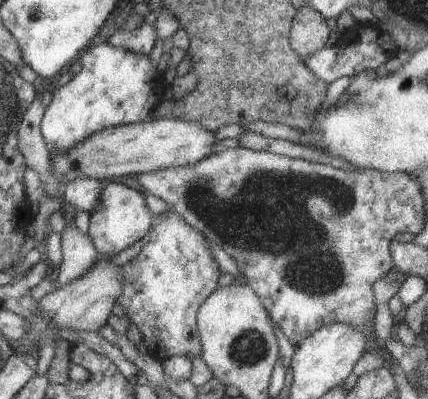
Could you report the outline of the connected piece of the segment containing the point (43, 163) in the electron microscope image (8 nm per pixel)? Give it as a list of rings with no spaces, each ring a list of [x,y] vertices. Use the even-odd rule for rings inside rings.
[[[36,98],[31,104],[31,108],[24,115],[23,123],[19,132],[21,149],[27,166],[38,172],[42,182],[46,187],[47,198],[44,201],[61,195],[63,199],[63,186],[51,171],[51,150],[41,133],[41,120],[45,113],[45,106],[40,99]]]

